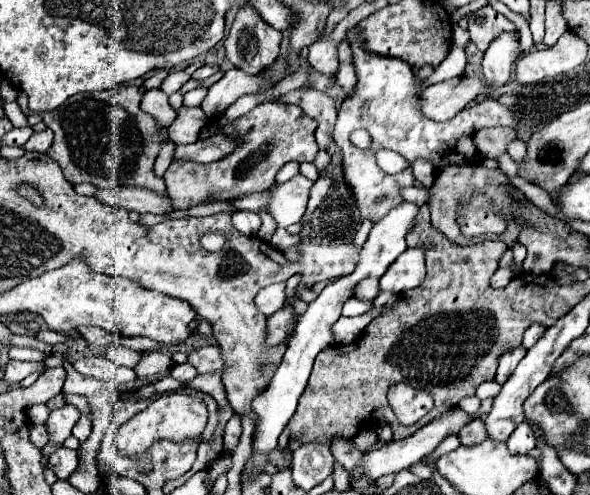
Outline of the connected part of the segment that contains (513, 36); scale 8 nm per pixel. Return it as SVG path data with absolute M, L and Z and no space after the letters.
M503 32L489 44L481 60L485 84L489 86L485 94L491 94L495 88L509 82L511 66L517 58L519 58L519 34L517 32Z

